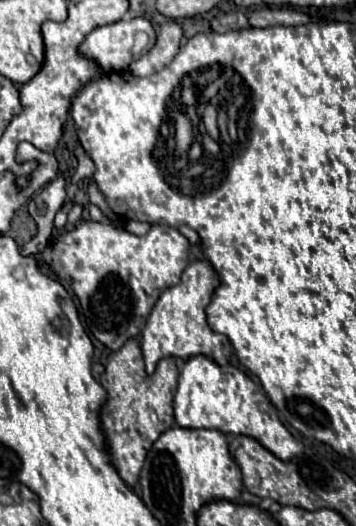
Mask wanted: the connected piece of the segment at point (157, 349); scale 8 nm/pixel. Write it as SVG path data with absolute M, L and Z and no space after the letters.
M194 259L184 269L182 279L178 285L168 287L156 301L146 327L142 331L142 353L146 361L146 371L152 373L156 363L164 357L176 357L176 359L188 359L194 355L208 355L212 357L212 345L214 343L228 343L228 339L216 331L210 329L206 321L206 307L212 299L214 289L218 287L218 275L214 267L206 259Z

